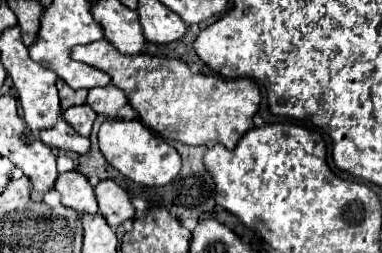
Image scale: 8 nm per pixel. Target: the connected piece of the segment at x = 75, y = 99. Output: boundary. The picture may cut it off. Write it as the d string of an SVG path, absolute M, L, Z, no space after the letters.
M57 79L57 89L59 89L59 99L61 99L61 109L69 109L73 105L83 105L87 97L87 89L71 89L63 79Z

